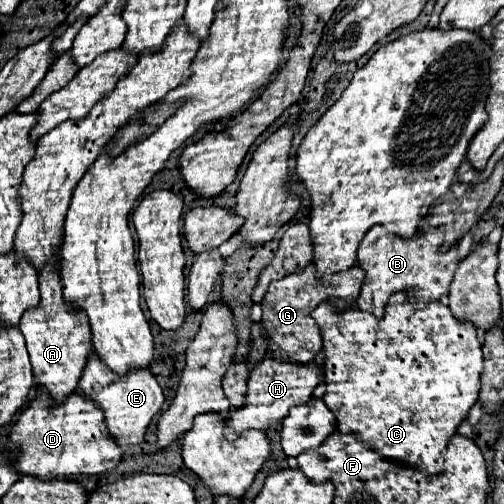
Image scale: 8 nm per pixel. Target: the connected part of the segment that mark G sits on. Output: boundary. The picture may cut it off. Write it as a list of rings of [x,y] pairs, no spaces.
[[[308,265],[302,273],[288,275],[280,281],[272,281],[268,287],[268,293],[264,295],[262,305],[262,329],[264,337],[268,339],[268,351],[266,355],[276,361],[288,361],[288,363],[310,363],[316,359],[316,355],[322,349],[320,329],[316,321],[310,317],[310,313],[320,305],[322,301],[332,301],[336,305],[336,311],[348,309],[356,297],[360,295],[364,273],[356,265],[348,271],[324,275],[324,279],[318,279],[314,273],[314,265]]]

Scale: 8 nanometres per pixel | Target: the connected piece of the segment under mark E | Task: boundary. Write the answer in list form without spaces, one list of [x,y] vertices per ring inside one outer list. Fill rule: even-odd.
[[[88,353],[88,355],[90,355],[88,365],[84,367],[84,377],[80,377],[78,391],[100,403],[108,431],[112,433],[112,437],[116,437],[116,443],[122,449],[140,443],[144,439],[148,423],[164,403],[164,395],[158,381],[148,369],[136,369],[136,373],[128,373],[128,377],[116,377],[116,373],[110,373],[110,369],[104,369],[104,365],[96,361],[96,353]]]

